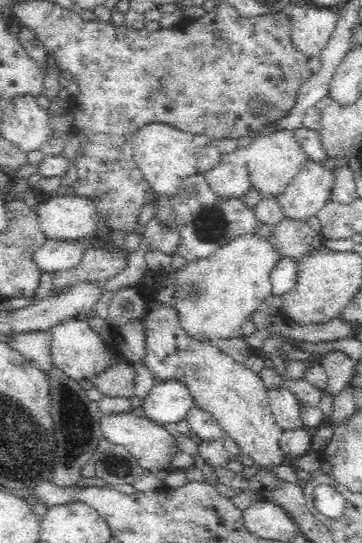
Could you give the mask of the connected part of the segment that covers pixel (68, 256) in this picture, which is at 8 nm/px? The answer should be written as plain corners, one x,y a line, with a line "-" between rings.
46,240
39,248
36,248
32,252
32,261
36,264
36,268
39,272
55,272
60,271
61,269
71,268
73,265
78,263
78,260
81,260
83,252
89,247
95,247
98,245
98,242
95,241
95,244
87,242
87,244
71,244
70,242
56,242
56,240

